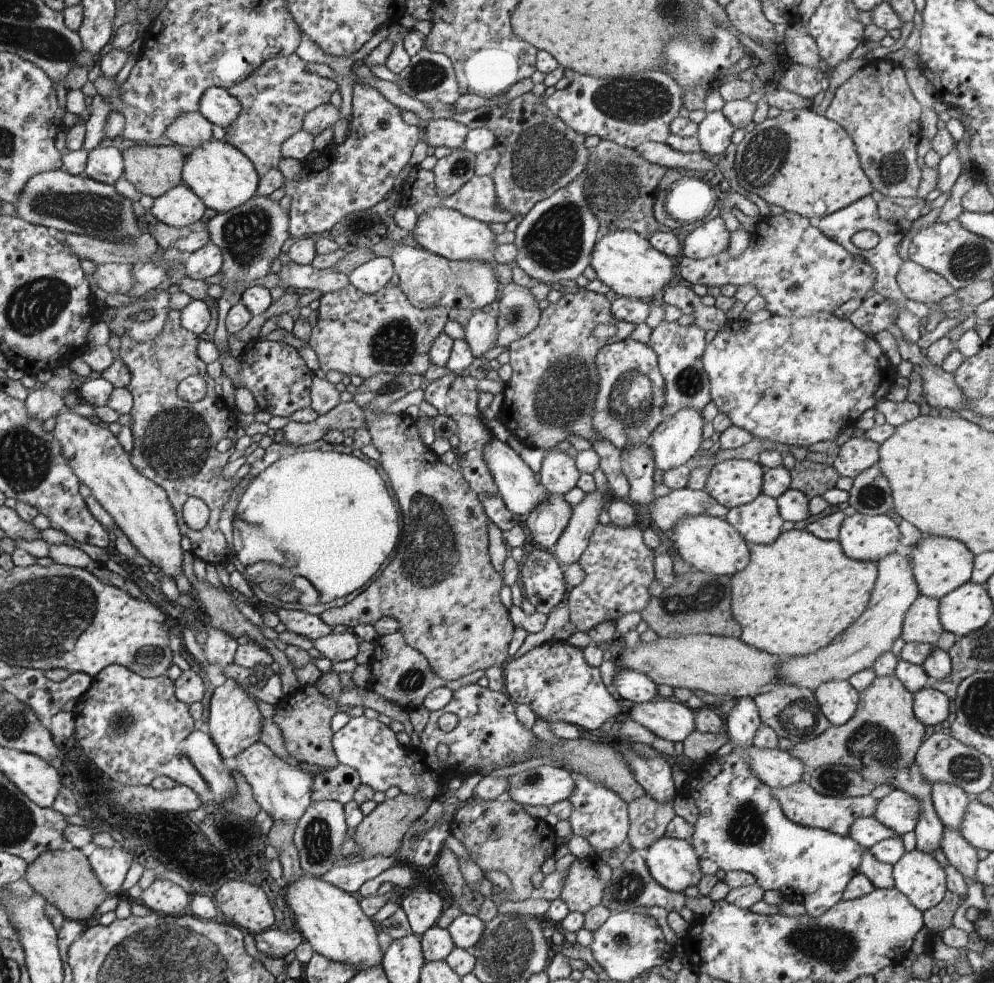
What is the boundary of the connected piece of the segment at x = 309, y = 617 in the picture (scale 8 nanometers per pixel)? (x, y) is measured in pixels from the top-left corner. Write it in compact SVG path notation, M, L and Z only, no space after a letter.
M284 610L277 612L280 622L288 632L304 636L314 642L332 633L333 628L320 619L320 615L313 615L300 610Z

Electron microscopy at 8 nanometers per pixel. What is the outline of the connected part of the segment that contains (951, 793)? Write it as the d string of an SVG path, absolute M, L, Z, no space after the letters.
M934 784L931 786L931 802L943 826L954 828L960 832L960 824L964 822L964 814L968 812L968 804L972 797L962 788L952 784Z

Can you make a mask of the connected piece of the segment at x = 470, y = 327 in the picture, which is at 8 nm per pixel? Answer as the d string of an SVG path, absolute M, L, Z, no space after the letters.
M481 309L474 311L470 322L464 328L465 342L470 346L474 357L481 357L494 349L498 337L497 318Z

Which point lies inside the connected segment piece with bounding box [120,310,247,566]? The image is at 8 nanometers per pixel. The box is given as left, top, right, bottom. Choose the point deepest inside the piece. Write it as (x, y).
(175, 441)

